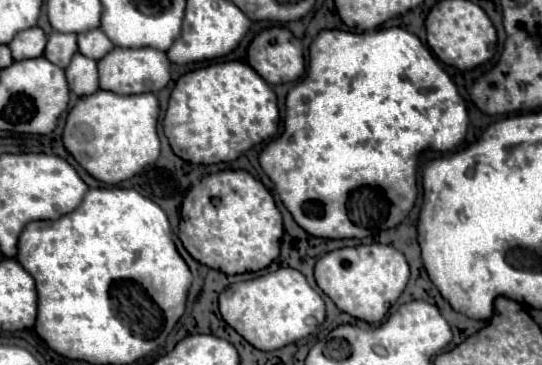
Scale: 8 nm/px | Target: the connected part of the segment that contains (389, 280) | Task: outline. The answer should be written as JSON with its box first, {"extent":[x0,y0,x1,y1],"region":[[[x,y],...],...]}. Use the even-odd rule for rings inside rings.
{"extent":[315,245,409,323],"region":[[[357,245],[331,251],[315,263],[315,281],[319,289],[345,313],[359,321],[379,323],[391,305],[397,303],[409,279],[409,265],[401,251],[391,245]]]}

